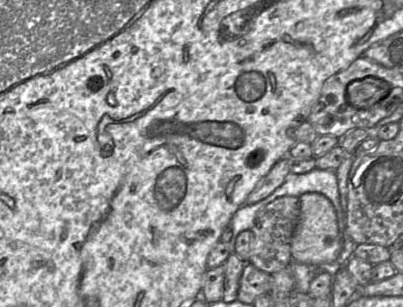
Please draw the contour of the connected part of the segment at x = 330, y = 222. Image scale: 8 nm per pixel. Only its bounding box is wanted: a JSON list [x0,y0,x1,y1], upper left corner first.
[291,193,343,270]

